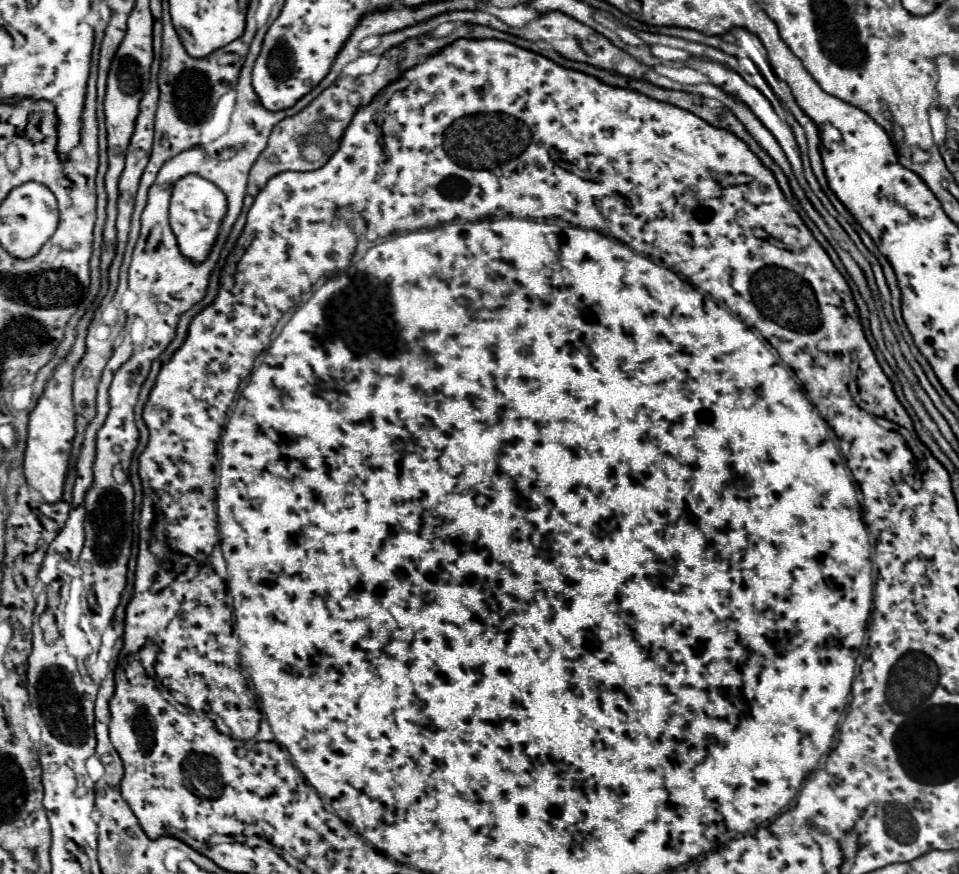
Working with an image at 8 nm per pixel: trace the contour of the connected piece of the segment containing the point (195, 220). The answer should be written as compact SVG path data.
M188 174L188 176L182 176L174 184L172 198L170 198L170 226L178 238L178 246L180 246L182 254L186 258L190 258L192 262L206 260L206 256L218 236L218 228L226 214L226 206L228 204L226 204L224 192L210 180L204 180L202 176Z

